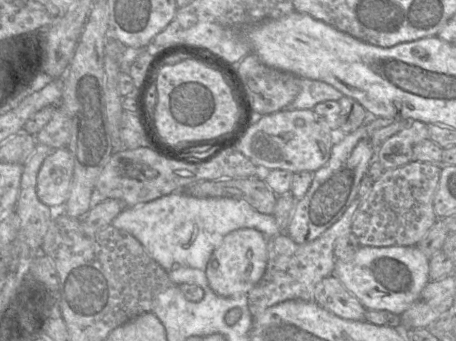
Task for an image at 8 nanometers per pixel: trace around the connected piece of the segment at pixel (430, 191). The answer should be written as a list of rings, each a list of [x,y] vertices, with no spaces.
[[[411,161],[401,167],[385,170],[379,179],[373,182],[369,193],[361,199],[352,221],[351,232],[356,236],[360,246],[415,246],[436,222],[433,200],[440,173],[439,166],[419,161]]]

